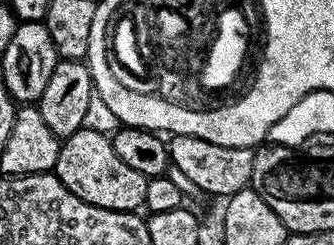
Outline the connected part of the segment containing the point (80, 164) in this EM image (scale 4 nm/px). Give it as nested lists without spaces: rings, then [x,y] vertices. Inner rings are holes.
[[[83,126],[76,134],[65,137],[61,141],[56,158],[53,175],[76,198],[88,202],[92,206],[100,206],[104,210],[117,212],[138,212],[146,203],[147,177],[132,166],[127,166],[116,155],[114,141],[109,135],[97,132],[91,126]]]

